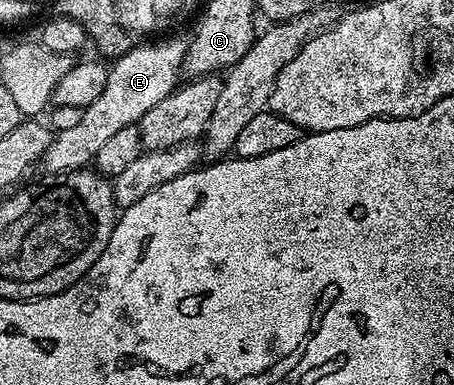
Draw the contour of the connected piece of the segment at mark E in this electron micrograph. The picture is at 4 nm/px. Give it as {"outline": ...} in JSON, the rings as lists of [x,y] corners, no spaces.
{"outline":[[[170,36],[140,42],[108,67],[105,90],[101,90],[97,99],[83,109],[81,122],[77,122],[77,126],[72,126],[70,130],[54,133],[41,161],[44,173],[76,172],[78,168],[88,167],[94,161],[97,150],[105,146],[108,138],[125,130],[125,126],[138,125],[142,116],[149,113],[157,102],[175,91],[183,69],[188,41],[179,36]]]}

